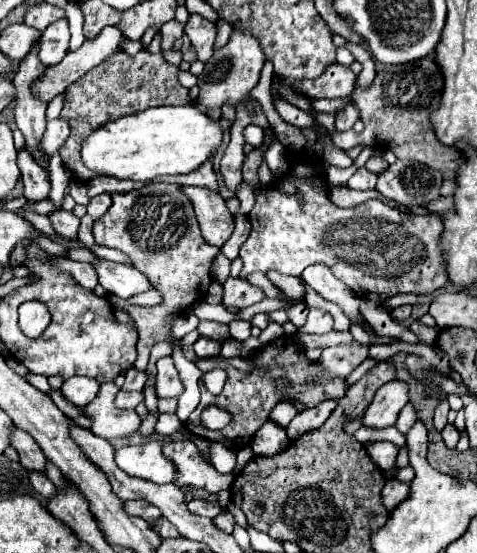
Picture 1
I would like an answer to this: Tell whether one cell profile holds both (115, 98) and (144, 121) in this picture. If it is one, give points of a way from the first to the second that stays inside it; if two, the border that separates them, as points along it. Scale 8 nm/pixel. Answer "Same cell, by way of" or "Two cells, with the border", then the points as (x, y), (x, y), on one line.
Two cells, with the border (83, 142), (103, 124), (138, 114), (143, 112), (143, 110), (147, 110), (147, 108), (164, 105), (196, 105)

